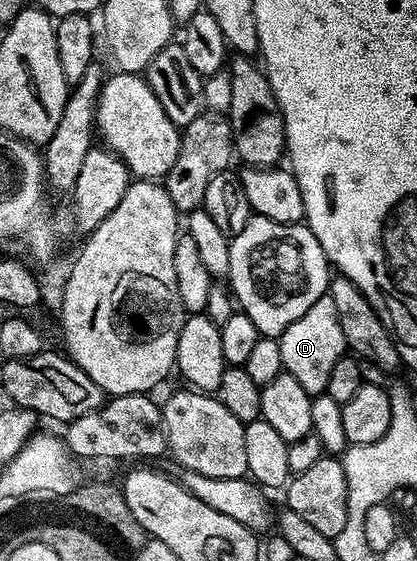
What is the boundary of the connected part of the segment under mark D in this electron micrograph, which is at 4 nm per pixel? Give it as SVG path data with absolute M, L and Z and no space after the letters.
M328 296L315 300L315 304L295 320L295 324L281 333L279 352L283 355L284 373L295 376L311 396L325 393L327 380L331 380L331 368L335 368L340 358L347 354L339 312L335 312L335 300Z

